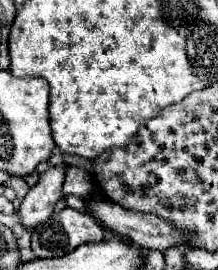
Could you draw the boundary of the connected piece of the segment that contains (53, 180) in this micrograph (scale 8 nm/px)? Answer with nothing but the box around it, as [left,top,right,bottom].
[19,164,67,228]

